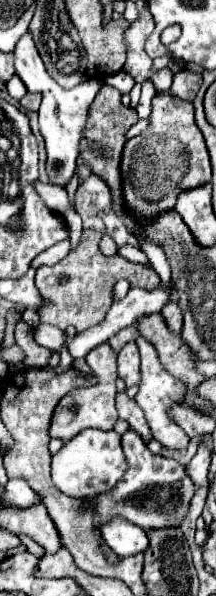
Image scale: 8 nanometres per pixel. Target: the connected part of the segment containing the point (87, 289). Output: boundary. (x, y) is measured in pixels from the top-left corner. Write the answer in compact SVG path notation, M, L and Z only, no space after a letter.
M86 228L82 232L78 248L72 250L60 264L52 268L40 266L36 270L36 288L44 302L44 306L38 312L42 322L54 324L58 328L76 326L78 332L84 332L86 328L96 326L104 320L112 304L110 300L112 288L120 278L126 278L130 286L138 286L138 288L154 288L154 284L160 282L160 276L152 268L132 264L124 260L122 256L110 256L110 258L104 256L98 248L100 238L102 238L102 232L94 228Z

